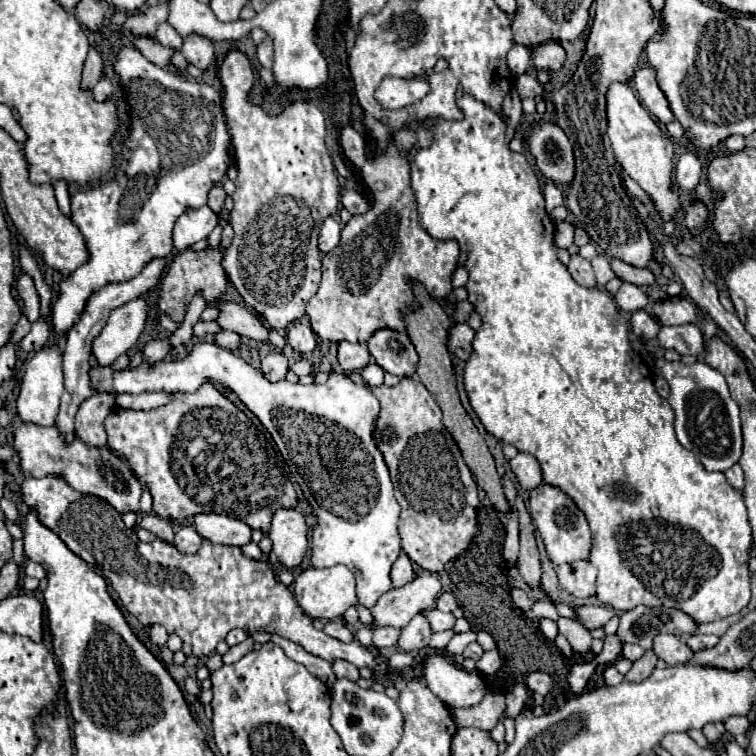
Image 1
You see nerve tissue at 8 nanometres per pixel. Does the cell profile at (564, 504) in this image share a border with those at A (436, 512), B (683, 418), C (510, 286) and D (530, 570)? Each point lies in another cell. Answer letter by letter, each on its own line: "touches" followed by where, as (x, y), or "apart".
A: apart
B: apart
C: touches (580, 509)
D: touches (531, 521)

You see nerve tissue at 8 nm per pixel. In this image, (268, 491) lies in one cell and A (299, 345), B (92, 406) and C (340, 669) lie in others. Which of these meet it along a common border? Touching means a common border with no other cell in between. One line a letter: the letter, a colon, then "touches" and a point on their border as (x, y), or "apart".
A: apart
B: touches (105, 429)
C: apart

